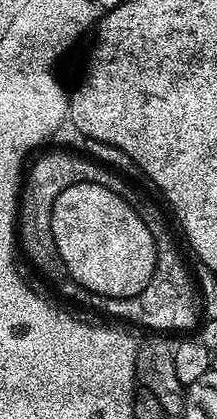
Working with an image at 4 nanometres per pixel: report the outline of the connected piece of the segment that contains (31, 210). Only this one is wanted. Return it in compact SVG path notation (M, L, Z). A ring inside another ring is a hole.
M52 150L49 154L42 155L31 166L32 163L23 175L22 189L18 199L16 216L18 246L26 255L28 262L34 258L36 258L36 264L40 262L36 270L41 275L45 274L46 277L53 278L60 288L66 287L70 281L68 269L64 267L62 260L56 262L56 258L52 258L52 246L48 246L48 202L58 200L58 192L70 188L70 184L100 182L106 188L118 192L118 196L125 198L136 209L138 216L142 216L146 228L150 228L150 236L154 236L156 263L154 264L152 279L146 284L147 290L156 290L156 286L164 286L164 290L184 290L184 294L188 294L188 302L192 302L192 297L198 294L198 290L189 267L184 267L184 262L180 259L180 250L176 247L171 232L168 231L168 222L164 219L163 212L160 211L161 203L159 201L156 203L150 195L135 190L122 175L115 174L114 171L107 170L106 167L99 166L98 163L91 162L90 159L83 158L80 154L71 154L68 150Z

